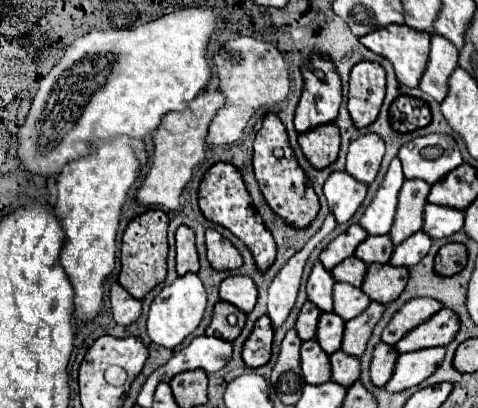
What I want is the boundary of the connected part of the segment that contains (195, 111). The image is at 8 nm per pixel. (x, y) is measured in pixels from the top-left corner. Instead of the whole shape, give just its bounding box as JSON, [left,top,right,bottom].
[137,91,225,211]

